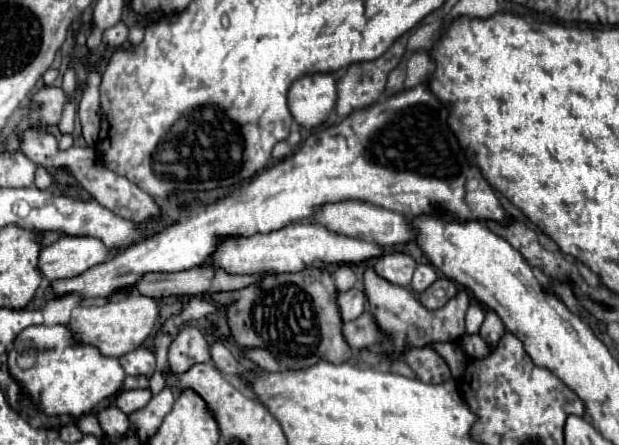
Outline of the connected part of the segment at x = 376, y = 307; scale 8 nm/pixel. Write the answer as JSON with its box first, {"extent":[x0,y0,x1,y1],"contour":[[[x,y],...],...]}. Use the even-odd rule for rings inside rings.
{"extent":[363,267,469,357],"contour":[[[373,267],[365,269],[363,283],[365,283],[369,309],[375,315],[383,333],[393,343],[393,355],[395,357],[397,357],[397,353],[405,351],[405,347],[425,347],[433,341],[455,343],[465,333],[465,311],[469,307],[469,297],[465,291],[459,291],[445,307],[435,309],[435,311],[427,311],[409,289],[393,285],[387,279],[379,277],[373,271]]]}

